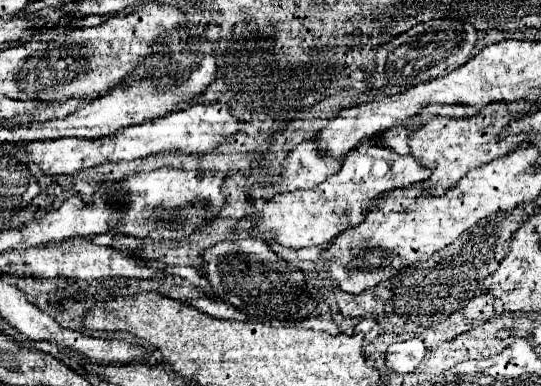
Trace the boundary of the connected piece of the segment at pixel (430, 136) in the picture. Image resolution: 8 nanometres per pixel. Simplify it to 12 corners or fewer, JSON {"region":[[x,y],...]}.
{"region":[[503,104],[475,116],[433,116],[409,132],[411,156],[441,194],[469,170],[513,152],[497,140],[513,120]]}

